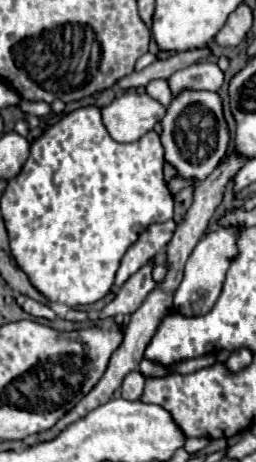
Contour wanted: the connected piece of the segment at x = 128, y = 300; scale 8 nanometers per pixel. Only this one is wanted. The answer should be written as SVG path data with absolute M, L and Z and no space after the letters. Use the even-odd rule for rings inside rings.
M151 262L147 266L143 266L141 270L137 270L121 286L119 294L115 296L115 300L109 302L99 312L99 318L111 318L111 316L119 316L119 314L133 314L141 306L141 302L147 298L147 294L157 288L157 282L149 276L151 270L153 270L153 264Z

